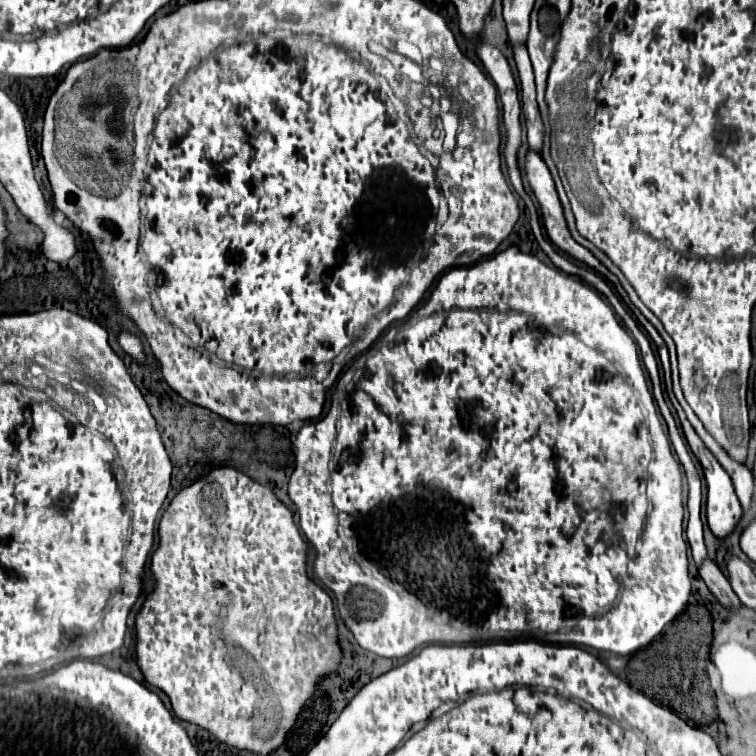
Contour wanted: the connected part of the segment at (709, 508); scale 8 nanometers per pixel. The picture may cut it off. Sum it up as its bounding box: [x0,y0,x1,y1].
[662,367,742,538]

